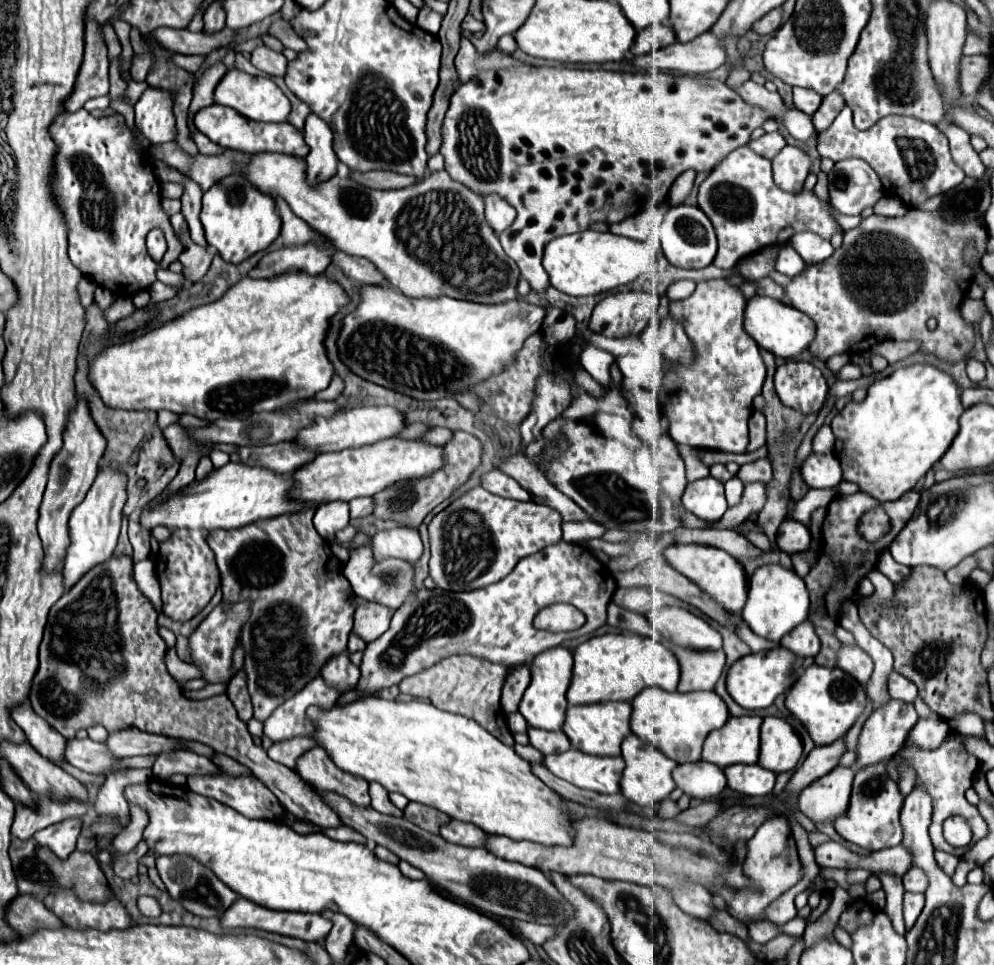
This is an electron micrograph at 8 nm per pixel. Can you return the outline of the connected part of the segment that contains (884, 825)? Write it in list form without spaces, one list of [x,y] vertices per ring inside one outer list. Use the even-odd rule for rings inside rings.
[[[872,765],[872,769],[864,769],[864,773],[856,773],[850,809],[840,821],[834,821],[836,831],[850,843],[866,849],[866,851],[880,851],[886,847],[896,847],[904,839],[902,823],[900,823],[900,809],[904,797],[898,791],[898,785],[892,785],[888,773],[884,773],[886,765]]]

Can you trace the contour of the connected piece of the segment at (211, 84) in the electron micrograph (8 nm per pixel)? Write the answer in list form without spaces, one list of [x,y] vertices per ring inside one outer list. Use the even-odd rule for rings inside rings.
[[[220,61],[220,63],[214,63],[212,67],[208,67],[200,79],[196,81],[194,85],[194,99],[192,99],[192,105],[189,107],[188,127],[190,129],[190,137],[193,139],[193,131],[196,127],[193,124],[193,118],[198,109],[202,107],[208,107],[208,105],[214,105],[214,89],[216,85],[220,83],[220,79],[226,75],[228,67]]]

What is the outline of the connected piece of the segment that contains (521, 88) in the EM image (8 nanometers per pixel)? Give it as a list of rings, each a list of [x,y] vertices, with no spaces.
[[[536,67],[536,69],[506,69],[506,71],[488,71],[480,73],[476,81],[468,81],[468,85],[462,85],[456,89],[456,93],[450,97],[450,107],[444,117],[442,125],[442,147],[440,153],[444,155],[446,171],[448,175],[472,189],[474,193],[480,193],[480,197],[486,195],[500,195],[516,209],[516,221],[506,229],[506,233],[500,233],[500,243],[506,251],[506,255],[518,265],[520,275],[530,283],[534,291],[544,291],[548,287],[548,273],[544,273],[542,267],[542,253],[544,245],[558,235],[566,233],[580,233],[590,229],[594,223],[620,223],[628,217],[628,205],[632,201],[640,201],[646,185],[660,183],[660,201],[668,195],[670,185],[674,179],[684,173],[686,169],[694,171],[710,171],[714,169],[730,151],[746,145],[750,139],[750,133],[760,127],[768,119],[768,113],[764,109],[756,109],[754,105],[748,105],[742,101],[742,97],[732,91],[726,83],[706,77],[684,77],[684,75],[672,75],[672,73],[612,73],[612,71],[580,71],[580,69],[564,69],[564,67]]]

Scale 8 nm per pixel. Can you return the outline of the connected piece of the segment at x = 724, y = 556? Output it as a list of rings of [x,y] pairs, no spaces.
[[[690,543],[690,545],[670,545],[664,551],[668,563],[684,573],[690,581],[694,581],[700,589],[704,589],[704,593],[708,593],[720,607],[724,607],[728,613],[740,613],[744,603],[746,603],[746,593],[748,593],[748,577],[744,567],[726,551],[712,547],[712,545],[698,545],[698,543]]]

